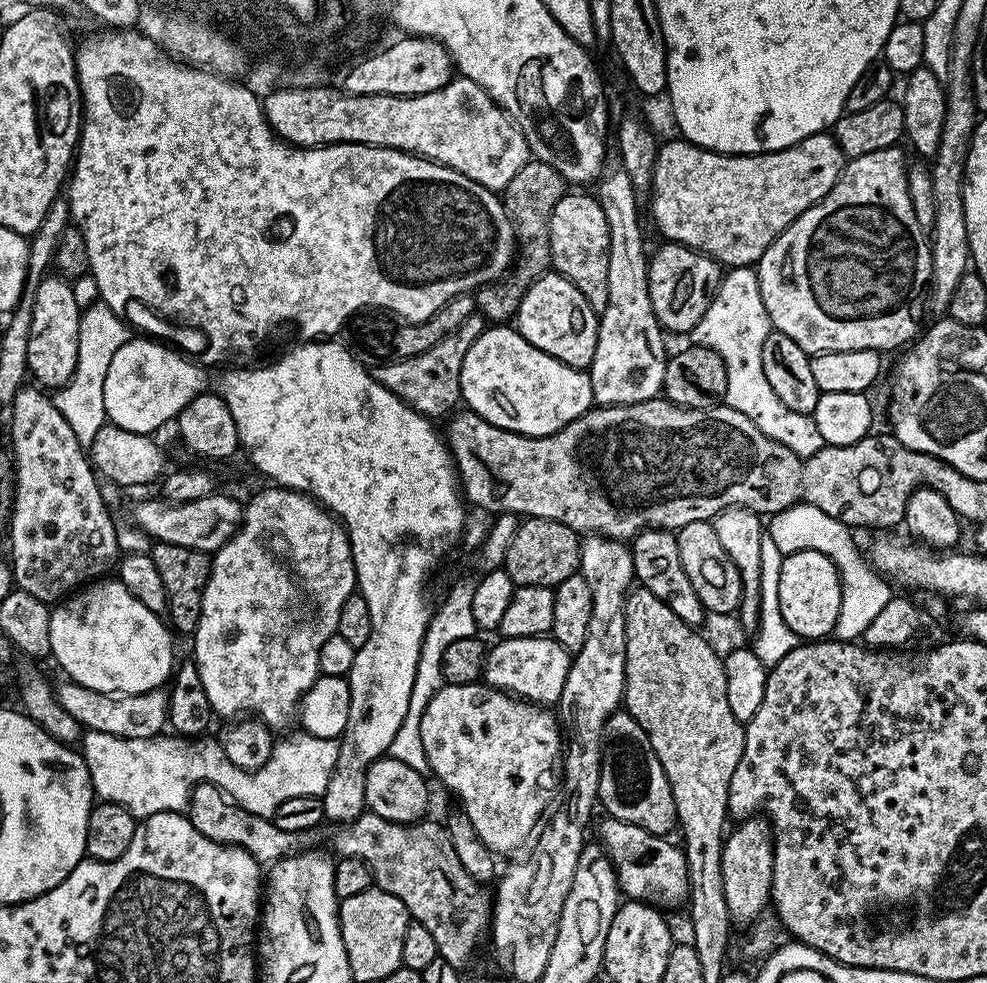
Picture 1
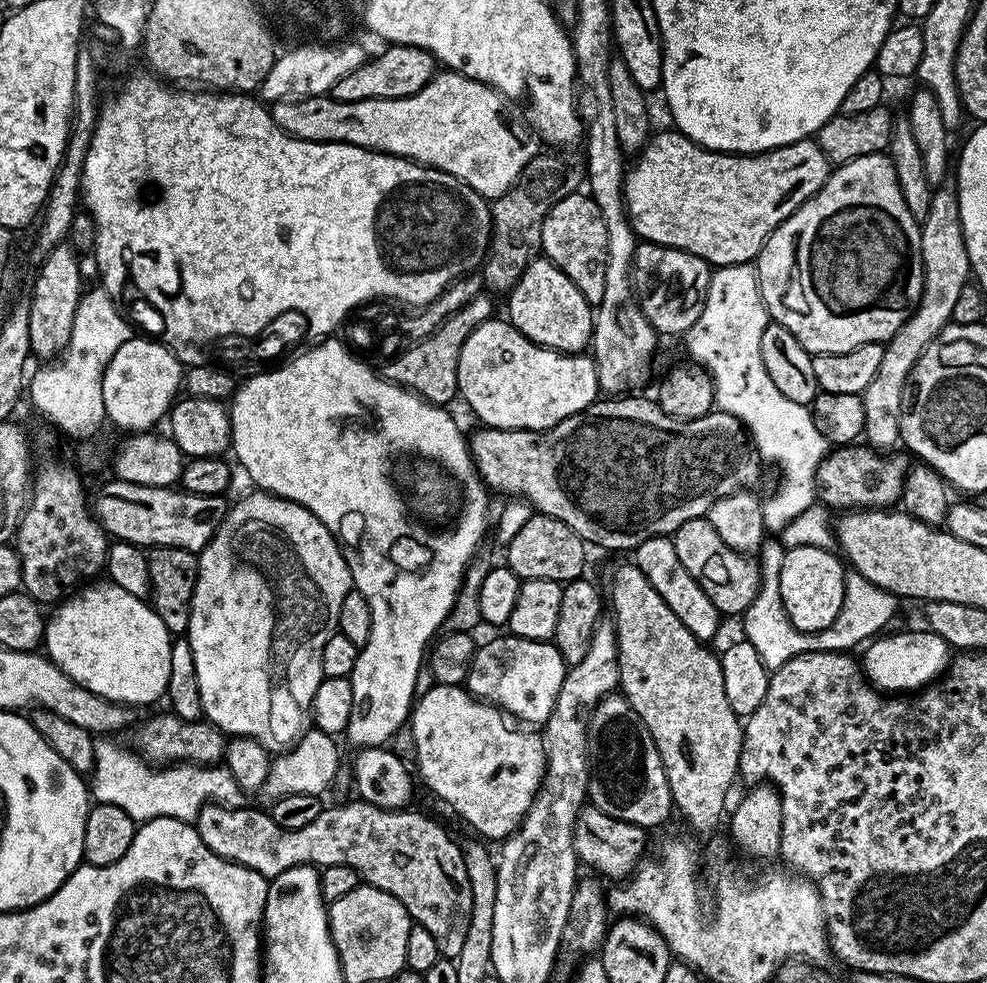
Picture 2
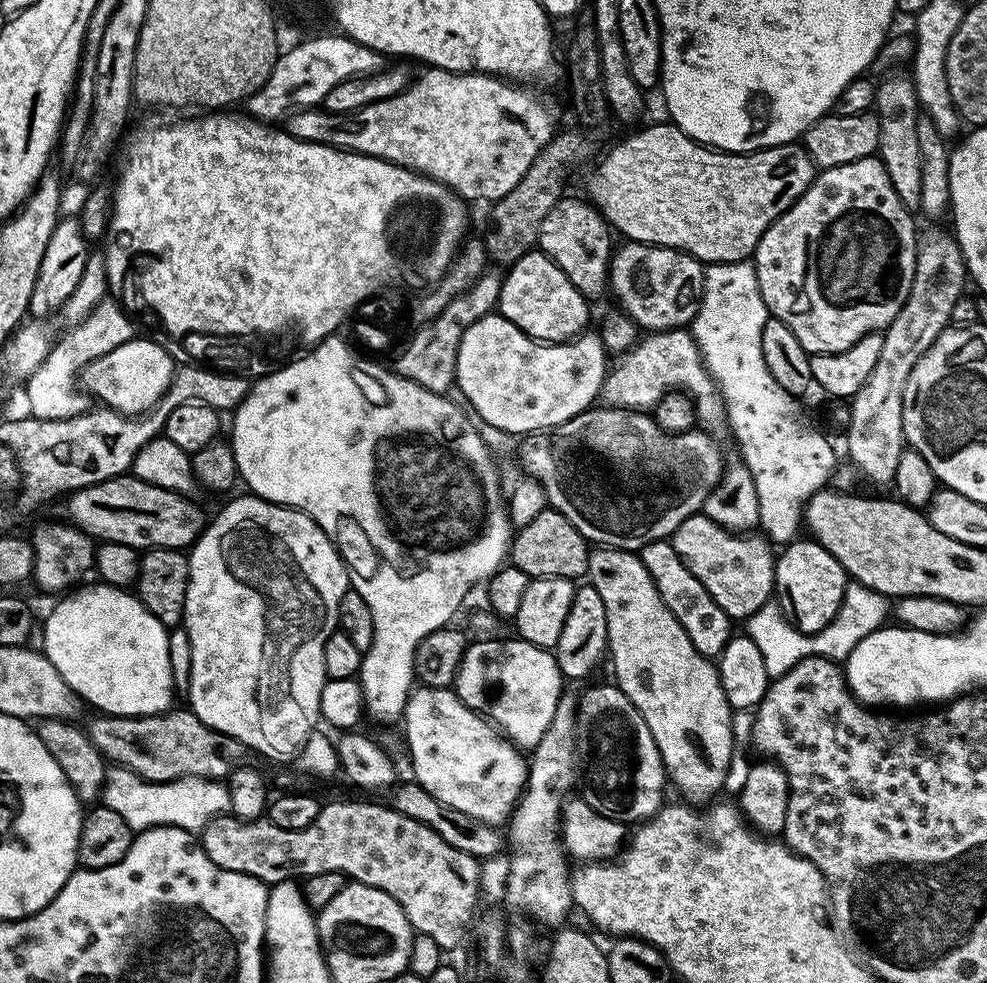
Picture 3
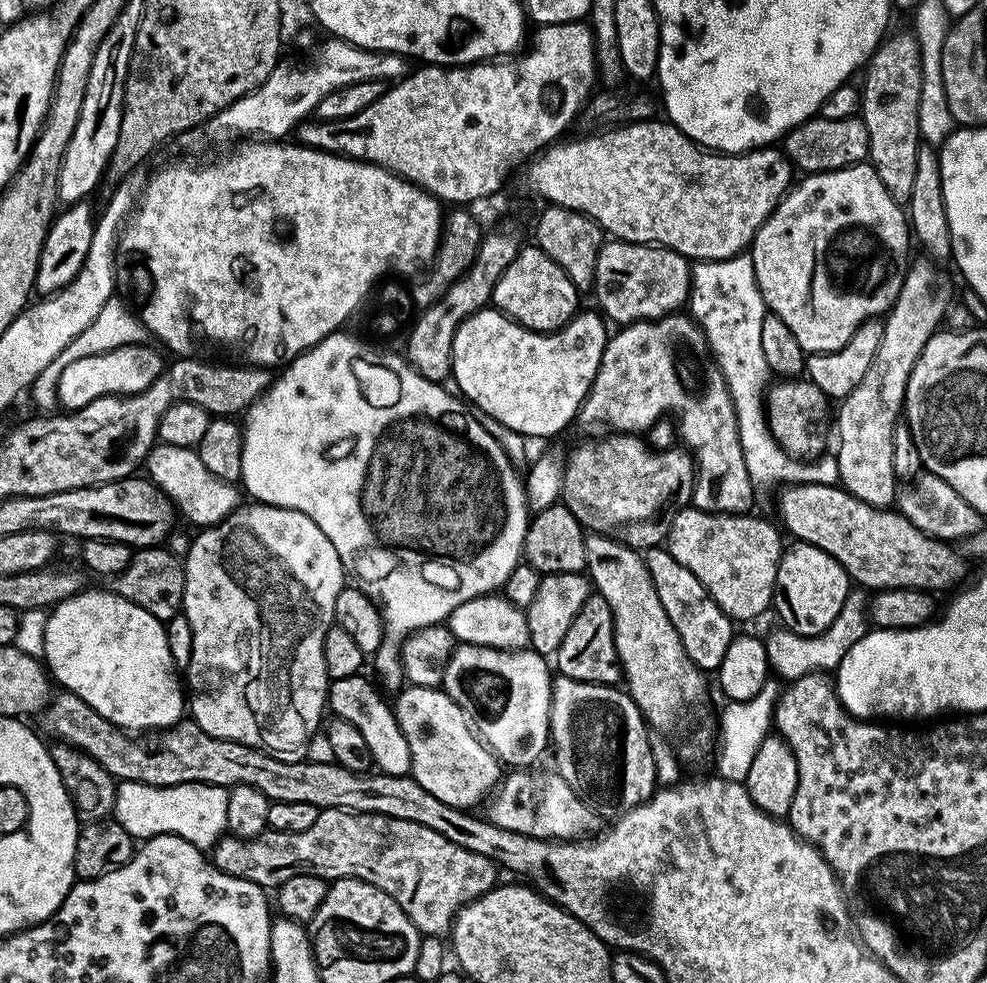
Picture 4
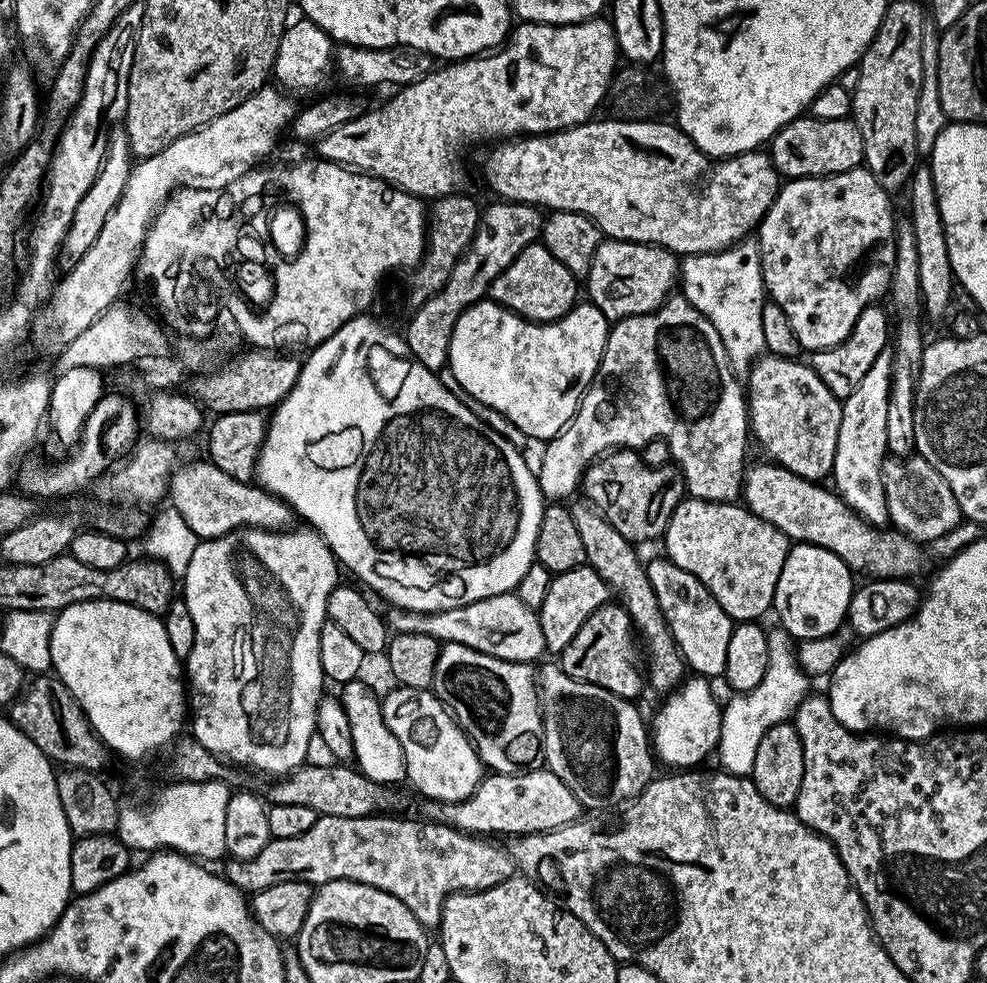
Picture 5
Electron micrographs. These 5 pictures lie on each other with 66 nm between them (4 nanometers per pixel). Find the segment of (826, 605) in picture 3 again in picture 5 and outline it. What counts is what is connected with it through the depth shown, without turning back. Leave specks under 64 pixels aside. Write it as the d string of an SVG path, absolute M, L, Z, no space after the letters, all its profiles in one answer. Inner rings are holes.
M793 543L782 566L782 574L778 574L778 586L772 599L774 613L776 612L777 618L780 619L777 620L779 627L785 628L789 636L800 642L834 635L848 619L848 607L854 591L852 579L852 569L846 566L846 562L842 562L842 558L838 558L838 554L830 554L830 550L822 546Z

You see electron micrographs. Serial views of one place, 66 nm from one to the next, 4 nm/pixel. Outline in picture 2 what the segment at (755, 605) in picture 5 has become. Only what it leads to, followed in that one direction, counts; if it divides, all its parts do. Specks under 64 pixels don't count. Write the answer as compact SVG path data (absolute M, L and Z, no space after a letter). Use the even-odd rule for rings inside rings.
M707 518L686 522L671 537L674 550L678 550L678 559L682 566L690 570L690 578L706 590L710 602L725 617L744 614L759 592L761 568L751 555L734 550L718 538L718 530L710 526Z

